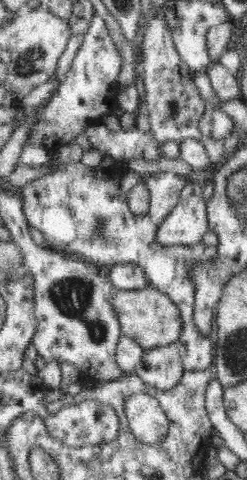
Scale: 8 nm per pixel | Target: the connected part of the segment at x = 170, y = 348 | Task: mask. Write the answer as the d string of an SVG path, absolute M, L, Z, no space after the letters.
M176 343L144 349L135 370L143 387L149 386L158 390L175 388L181 382L184 372L185 368Z

